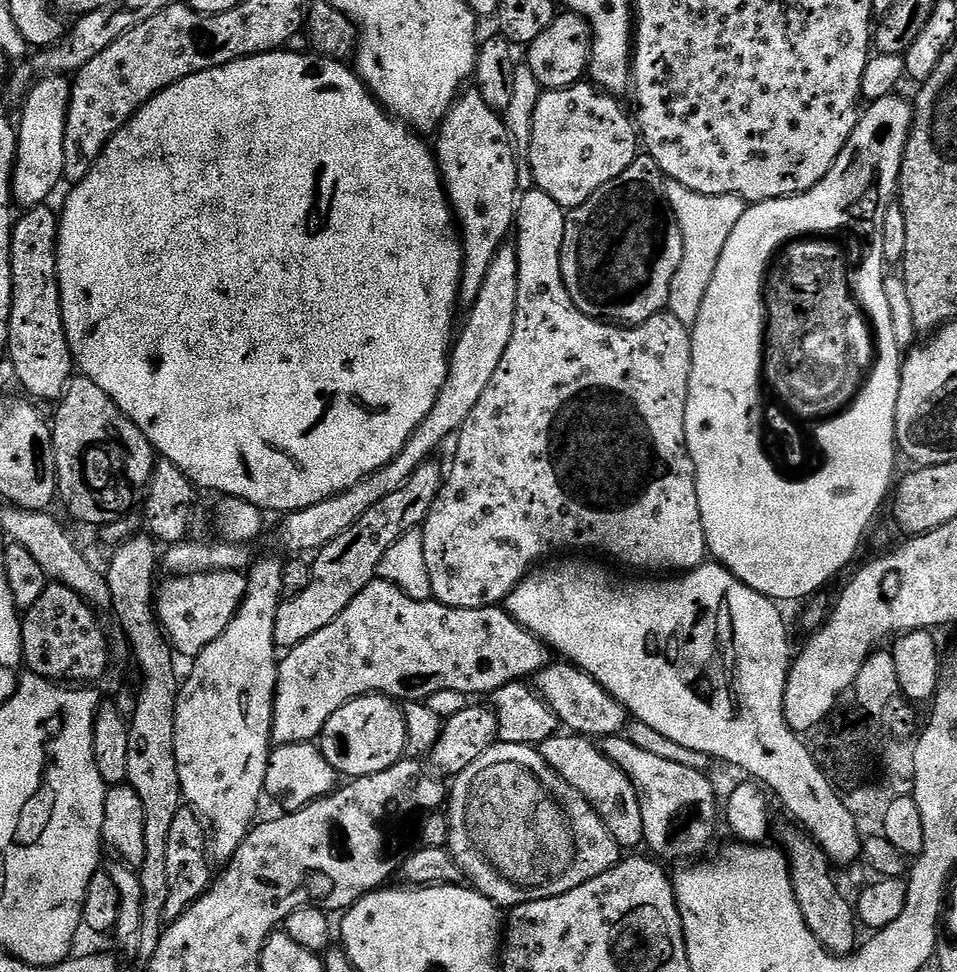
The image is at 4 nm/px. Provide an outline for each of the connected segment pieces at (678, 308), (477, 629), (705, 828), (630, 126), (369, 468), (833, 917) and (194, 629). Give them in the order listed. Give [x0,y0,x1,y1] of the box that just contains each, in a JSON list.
[[664,180,746,326],[272,578,546,745],[598,734,716,861],[527,82,638,210],[56,50,464,514],[782,826,858,953],[154,570,248,658]]

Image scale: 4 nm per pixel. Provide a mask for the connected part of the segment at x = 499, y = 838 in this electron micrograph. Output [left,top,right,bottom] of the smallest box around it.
[446,742,622,910]

